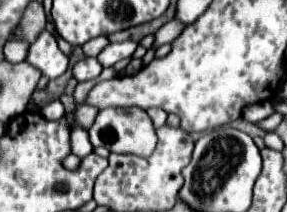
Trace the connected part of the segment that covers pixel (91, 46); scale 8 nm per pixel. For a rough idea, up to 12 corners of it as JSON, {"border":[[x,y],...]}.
{"border":[[94,37],[82,45],[86,57],[96,57],[108,39]]}

